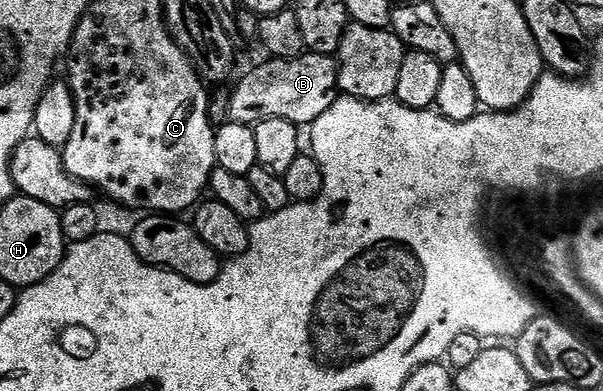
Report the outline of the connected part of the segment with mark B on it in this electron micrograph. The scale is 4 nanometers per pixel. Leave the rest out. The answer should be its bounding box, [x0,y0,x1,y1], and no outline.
[228,52,338,126]

